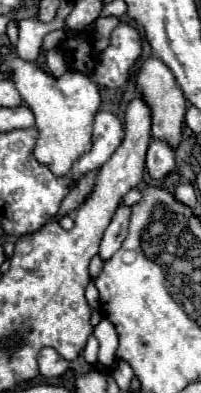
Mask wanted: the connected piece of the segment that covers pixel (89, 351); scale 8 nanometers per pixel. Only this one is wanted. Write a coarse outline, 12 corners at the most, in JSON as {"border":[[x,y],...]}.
{"border":[[91,334],[83,356],[91,366],[97,364],[99,342]]}

